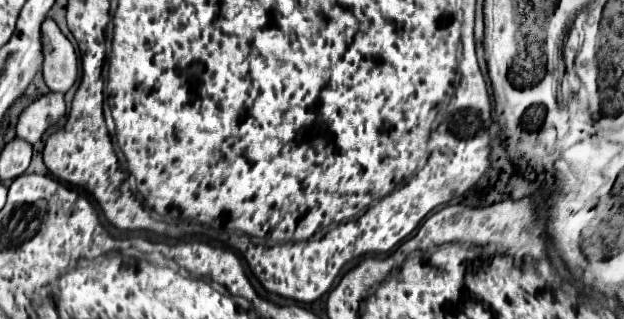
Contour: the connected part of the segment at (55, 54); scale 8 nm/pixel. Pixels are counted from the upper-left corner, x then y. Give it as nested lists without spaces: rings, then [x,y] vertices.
[[[51,18],[41,24],[41,46],[45,84],[51,92],[67,92],[77,78],[77,54]]]

